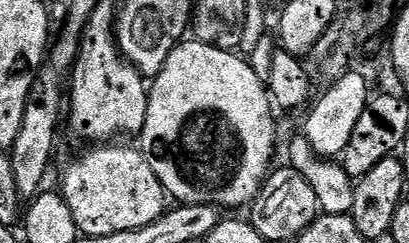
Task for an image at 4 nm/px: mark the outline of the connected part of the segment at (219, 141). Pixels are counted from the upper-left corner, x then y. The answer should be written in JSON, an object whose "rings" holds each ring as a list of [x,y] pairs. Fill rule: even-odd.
{"rings":[[[180,42],[173,49],[165,62],[165,66],[158,76],[154,77],[153,83],[150,85],[147,98],[147,117],[141,133],[141,139],[143,139],[141,151],[144,158],[149,162],[149,166],[153,166],[153,174],[157,174],[157,178],[163,184],[164,192],[172,201],[179,204],[212,204],[224,210],[239,208],[242,204],[243,207],[250,205],[251,201],[258,196],[259,189],[263,187],[263,181],[267,179],[273,168],[271,155],[275,152],[276,113],[273,111],[268,85],[261,78],[257,78],[257,74],[253,74],[250,63],[242,55],[198,42],[187,43]]]}

